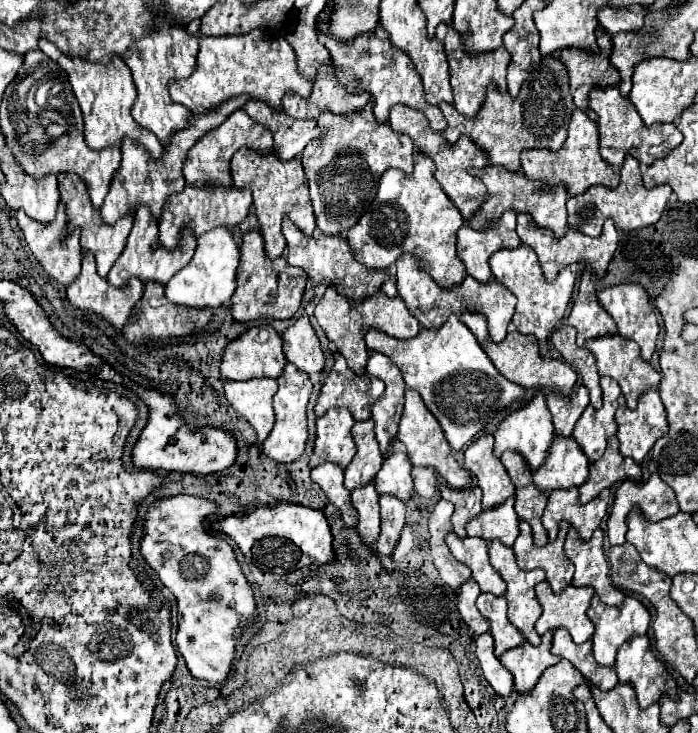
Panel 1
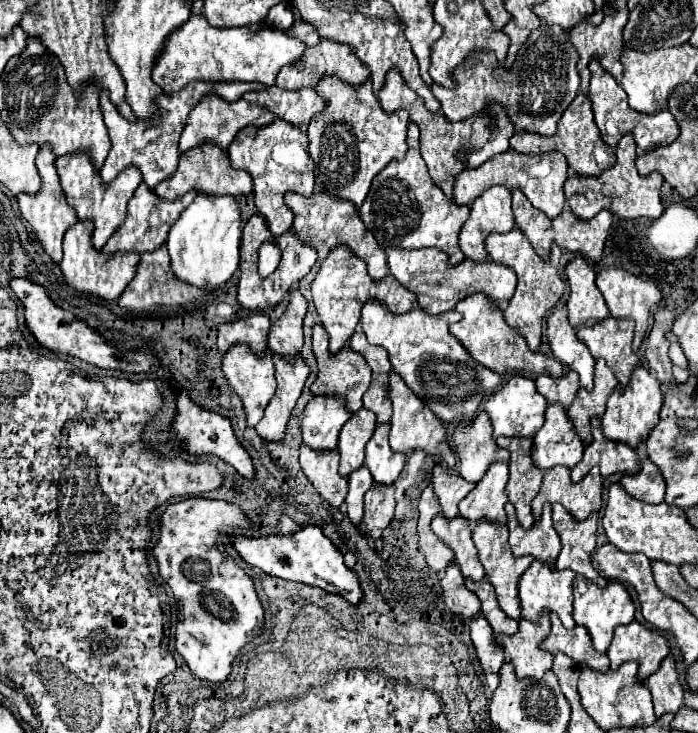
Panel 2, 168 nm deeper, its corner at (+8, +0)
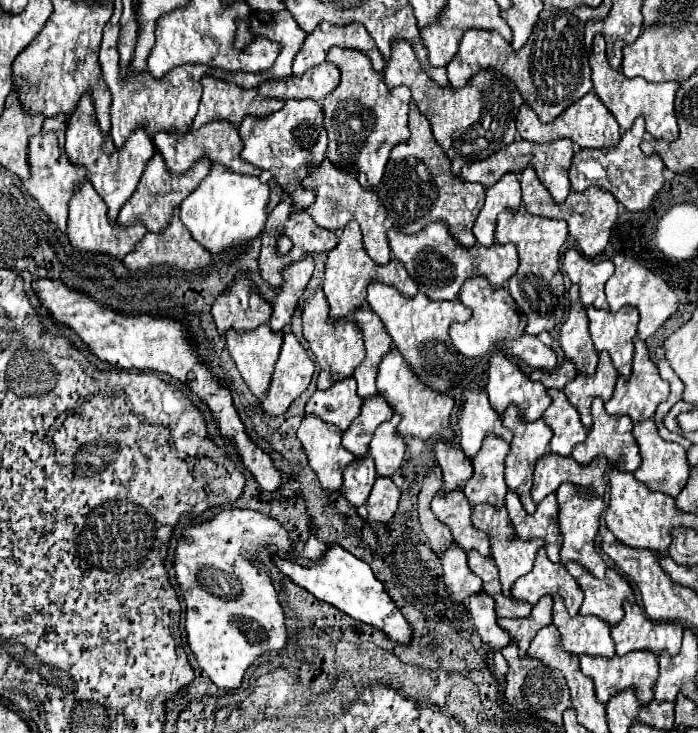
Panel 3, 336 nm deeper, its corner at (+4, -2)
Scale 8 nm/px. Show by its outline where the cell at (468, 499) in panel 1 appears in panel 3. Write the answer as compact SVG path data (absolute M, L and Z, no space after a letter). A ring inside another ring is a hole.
M438 442L434 452L444 474L444 490L462 490L466 480L472 476L472 462L464 456L460 446L452 446L448 442Z

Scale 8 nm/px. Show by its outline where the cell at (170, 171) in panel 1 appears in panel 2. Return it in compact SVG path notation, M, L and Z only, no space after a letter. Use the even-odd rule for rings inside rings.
M194 80L194 82L190 82L188 86L184 86L182 90L174 92L174 94L156 96L158 110L154 112L154 116L148 118L148 120L136 120L136 122L128 122L126 118L122 118L122 114L110 102L108 90L102 90L100 92L100 110L102 110L104 124L108 126L108 134L110 134L110 142L112 142L108 158L106 158L104 166L100 168L102 180L110 182L126 166L138 166L142 176L144 176L144 182L150 188L154 188L158 182L162 182L164 178L174 174L174 170L178 166L178 158L180 158L180 152L178 152L180 134L184 130L184 124L186 124L186 118L188 118L190 110L200 102L200 98L204 94L216 92L224 100L236 102L236 100L242 98L242 94L246 94L250 90L262 90L262 88L266 88L266 86L262 86L260 82L206 82L206 80Z

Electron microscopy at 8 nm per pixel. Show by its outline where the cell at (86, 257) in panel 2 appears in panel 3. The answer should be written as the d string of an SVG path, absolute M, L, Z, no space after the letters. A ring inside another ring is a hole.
M86 180L82 186L76 188L72 200L70 200L70 216L68 216L68 240L74 250L88 252L88 254L110 254L116 260L122 260L126 254L130 254L138 240L146 236L146 226L136 224L134 228L120 228L118 224L110 224L106 218L106 204L96 194L92 184Z

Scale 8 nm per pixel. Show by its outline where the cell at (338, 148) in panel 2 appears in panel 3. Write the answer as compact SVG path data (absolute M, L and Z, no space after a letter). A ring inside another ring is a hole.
M332 48L326 60L340 70L338 88L324 100L324 128L328 132L326 158L334 166L352 172L366 190L374 190L382 180L392 148L396 144L402 144L402 140L410 136L410 90L406 86L388 90L384 86L382 74L374 72L370 60L362 52L348 48Z

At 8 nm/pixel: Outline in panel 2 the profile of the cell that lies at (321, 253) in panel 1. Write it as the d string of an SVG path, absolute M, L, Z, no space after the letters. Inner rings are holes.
M288 192L286 194L286 204L294 210L294 224L292 230L308 244L316 246L316 250L330 250L336 244L346 244L356 256L362 256L364 262L368 262L368 274L374 276L376 280L382 280L388 274L388 264L386 264L386 254L384 248L378 246L374 234L362 224L358 208L354 202L334 198L324 192L314 192L312 196L304 198L302 194Z

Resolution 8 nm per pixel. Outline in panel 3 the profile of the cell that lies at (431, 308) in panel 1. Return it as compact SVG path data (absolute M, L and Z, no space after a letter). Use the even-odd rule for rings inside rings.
M438 222L410 236L404 236L392 228L388 232L388 242L392 258L398 258L404 264L406 272L410 272L410 278L418 284L420 292L426 294L430 300L456 300L462 284L474 276L486 276L494 288L500 288L506 280L510 280L510 276L514 276L518 268L518 254L514 244L494 244L490 248L474 244L466 250L456 244L446 224Z

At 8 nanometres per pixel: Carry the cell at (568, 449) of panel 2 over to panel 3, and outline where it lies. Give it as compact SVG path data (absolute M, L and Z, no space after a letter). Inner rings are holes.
M548 390L548 394L552 398L552 404L546 408L542 420L552 430L550 452L558 456L570 456L576 444L586 440L588 432L580 422L580 414L568 402L562 390Z

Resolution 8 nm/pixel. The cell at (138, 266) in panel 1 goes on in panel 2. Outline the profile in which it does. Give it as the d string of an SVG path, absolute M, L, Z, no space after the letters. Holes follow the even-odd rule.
M140 182L138 190L134 192L134 196L128 202L128 212L126 212L126 220L116 228L116 232L108 238L106 246L102 248L106 254L114 254L118 250L122 252L152 252L158 250L158 246L162 246L166 242L166 234L170 230L170 226L178 220L178 214L182 214L182 210L196 198L196 190L186 192L184 196L168 202L160 196L156 196L154 190L150 190L144 182Z

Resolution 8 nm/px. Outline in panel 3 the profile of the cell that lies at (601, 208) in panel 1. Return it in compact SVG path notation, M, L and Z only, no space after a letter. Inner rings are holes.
M638 118L638 120L634 120L632 128L622 134L622 140L618 146L608 148L606 152L604 150L580 150L580 152L576 152L572 158L570 172L568 172L572 190L584 192L590 186L598 186L606 192L612 192L612 196L620 204L624 204L626 210L630 210L630 212L648 210L664 186L664 176L662 176L664 164L656 154L652 154L648 158L642 154L642 150L640 150L642 136L644 136L644 120Z

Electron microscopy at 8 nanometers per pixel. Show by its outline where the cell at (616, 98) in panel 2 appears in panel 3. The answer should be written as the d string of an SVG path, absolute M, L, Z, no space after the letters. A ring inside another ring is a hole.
M604 36L594 38L594 48L590 54L590 68L592 68L592 82L596 96L604 102L604 106L610 110L610 114L616 118L622 130L628 130L632 122L638 116L644 116L646 120L646 132L664 142L674 142L678 138L678 124L674 116L674 94L678 88L678 82L646 82L640 78L626 78L620 70L614 70L604 52Z

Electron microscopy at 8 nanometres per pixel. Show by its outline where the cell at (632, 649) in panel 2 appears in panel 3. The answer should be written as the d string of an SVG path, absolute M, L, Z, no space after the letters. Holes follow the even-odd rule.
M624 604L624 618L612 628L612 640L616 644L616 654L624 656L634 650L648 650L656 656L670 652L670 656L680 652L682 626L670 622L652 622L638 604Z

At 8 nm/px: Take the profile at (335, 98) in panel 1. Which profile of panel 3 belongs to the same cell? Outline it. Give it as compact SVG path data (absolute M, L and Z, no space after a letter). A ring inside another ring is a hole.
M322 22L316 26L314 32L306 36L306 42L298 56L294 58L292 72L294 76L302 76L310 68L318 66L326 60L326 54L330 48L356 48L358 52L364 52L370 60L376 72L384 70L384 58L380 56L374 40L368 36L366 28L362 24L350 24L350 26L332 26L328 22Z

